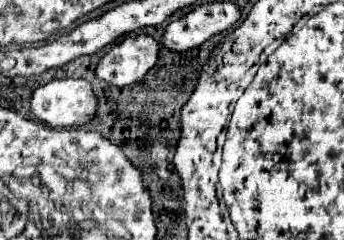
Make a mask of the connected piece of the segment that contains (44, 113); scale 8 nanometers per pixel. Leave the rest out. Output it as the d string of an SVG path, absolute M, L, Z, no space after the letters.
M56 79L32 93L32 113L48 127L72 127L90 121L96 113L96 97L84 79Z

